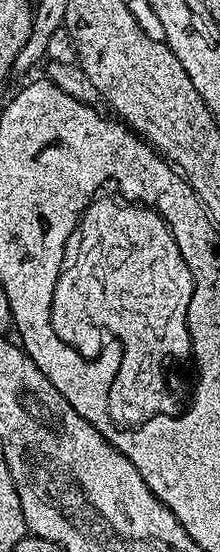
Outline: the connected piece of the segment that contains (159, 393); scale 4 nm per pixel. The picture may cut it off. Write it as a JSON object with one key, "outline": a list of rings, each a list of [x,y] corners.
{"outline":[[[94,197],[85,206],[78,217],[77,230],[65,246],[65,262],[53,290],[51,321],[57,336],[86,357],[96,356],[102,350],[101,338],[105,331],[121,342],[121,364],[109,391],[109,412],[114,423],[137,427],[156,415],[174,414],[172,401],[164,399],[169,387],[161,378],[176,359],[190,358],[187,313],[195,284],[187,261],[183,261],[183,253],[179,253],[179,245],[175,245],[171,229],[156,209],[133,201],[116,203],[113,199],[101,198]]]}

